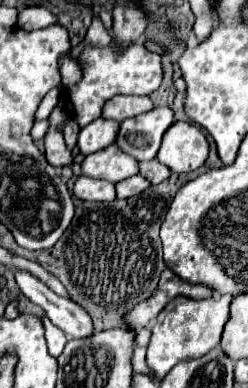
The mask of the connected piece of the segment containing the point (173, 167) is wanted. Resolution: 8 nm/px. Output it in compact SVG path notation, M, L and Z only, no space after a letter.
M175 122L167 136L163 136L157 160L171 172L193 172L205 164L209 156L209 142L199 126L187 122Z

